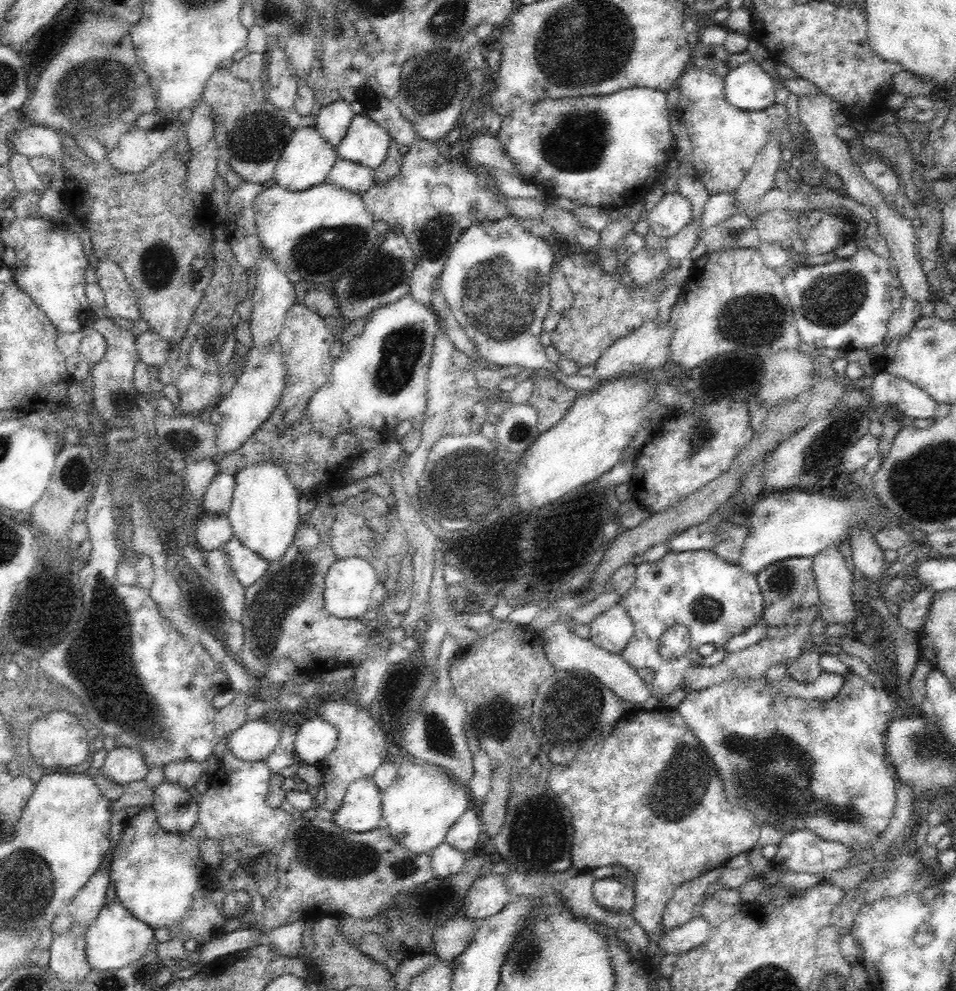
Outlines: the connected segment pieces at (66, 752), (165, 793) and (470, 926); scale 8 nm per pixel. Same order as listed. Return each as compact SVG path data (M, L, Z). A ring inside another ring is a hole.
M52 711L39 718L29 730L27 738L29 751L34 757L35 764L42 770L54 770L58 766L78 766L88 758L88 746L90 745L89 730L84 722L80 722L77 715L66 711Z
M166 781L155 788L152 809L162 829L174 835L187 833L197 823L199 813L194 792Z
M460 914L458 918L452 918L442 926L438 925L432 938L434 942L432 954L442 962L454 961L471 943L477 927L478 922L464 914Z

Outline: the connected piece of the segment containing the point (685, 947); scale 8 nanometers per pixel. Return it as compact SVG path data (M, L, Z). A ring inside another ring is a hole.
M693 917L690 922L668 929L662 935L662 939L658 942L660 950L665 955L677 954L680 956L708 940L710 923L702 917Z

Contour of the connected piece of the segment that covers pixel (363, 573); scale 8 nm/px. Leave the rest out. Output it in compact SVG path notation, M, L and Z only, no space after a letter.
M358 557L338 559L325 576L325 609L338 618L360 618L371 608L371 595L377 583L375 569L368 560Z

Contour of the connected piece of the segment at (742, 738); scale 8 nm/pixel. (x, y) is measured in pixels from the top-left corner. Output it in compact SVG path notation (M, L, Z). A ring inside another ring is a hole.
M849 671L844 674L844 682L840 692L832 700L824 702L802 700L794 696L774 695L774 691L770 691L770 687L768 687L768 679L765 675L758 676L758 678L748 678L748 680L730 678L730 680L724 680L720 684L712 684L712 686L708 686L704 690L688 690L676 710L684 719L688 729L694 733L700 744L706 748L712 762L716 764L716 770L718 770L720 780L724 785L724 796L734 807L748 811L760 826L763 824L778 826L788 833L807 830L816 833L818 837L824 840L867 850L870 847L870 840L882 836L882 832L886 830L886 826L888 826L888 822L892 818L896 800L895 782L898 777L896 777L894 765L889 761L885 743L888 726L890 722L894 721L894 718L903 716L904 708L906 709L908 706L911 709L914 708L914 705L916 706L917 704L914 704L910 698L901 698L900 692L895 695L886 692L886 690L876 690L858 674ZM896 698L900 698L897 703L900 703L902 709L894 707Z

